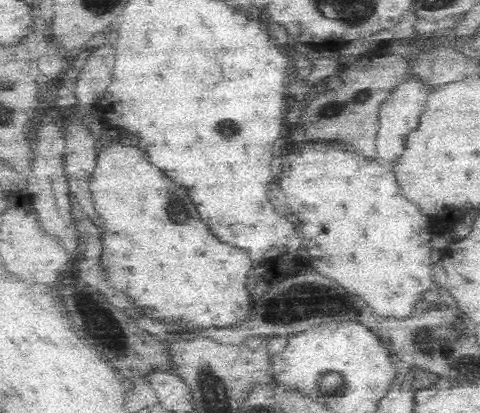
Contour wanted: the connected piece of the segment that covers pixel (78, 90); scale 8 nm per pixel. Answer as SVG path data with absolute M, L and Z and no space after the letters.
M103 44L99 48L91 49L87 62L79 70L75 79L69 83L73 87L78 102L77 116L87 114L93 106L93 102L101 96L105 86L111 82L113 66L115 66L115 52L111 44Z

